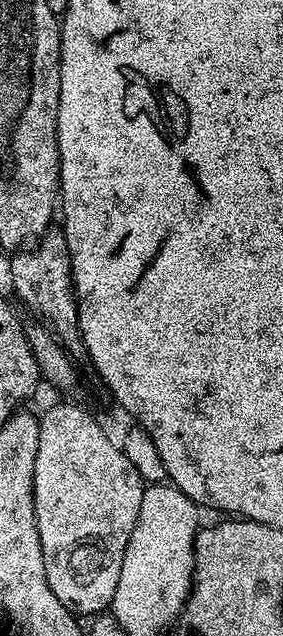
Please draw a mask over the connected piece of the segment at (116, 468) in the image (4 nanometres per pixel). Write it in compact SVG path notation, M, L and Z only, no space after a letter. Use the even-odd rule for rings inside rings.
M62 402L59 406L50 406L41 411L40 448L36 448L36 472L34 473L34 511L36 512L36 528L40 532L40 548L44 552L44 576L48 576L48 588L52 588L52 596L64 604L75 616L90 614L97 616L110 610L112 600L116 596L116 584L120 584L120 564L124 564L124 548L128 548L128 536L132 536L132 528L136 528L136 516L140 516L140 500L144 500L146 486L140 472L132 466L132 461L122 450L117 441L106 435L106 430L82 406L73 406L70 402Z

